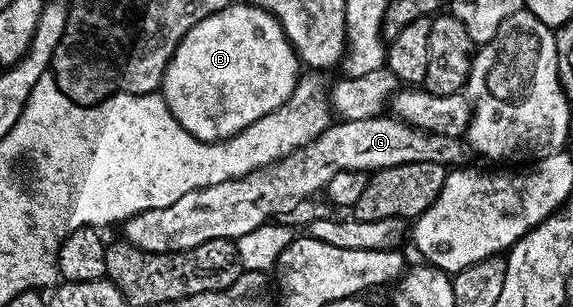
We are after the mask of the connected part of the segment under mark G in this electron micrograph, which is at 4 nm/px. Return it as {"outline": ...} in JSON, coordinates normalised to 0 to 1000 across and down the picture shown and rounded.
{"outline":[[[688,378],[592,391],[539,469],[518,482],[510,502],[496,502],[455,554],[323,625],[323,638],[316,638],[309,664],[295,664],[295,678],[267,678],[232,700],[213,726],[213,772],[253,821],[276,827],[344,808],[344,795],[365,782],[412,782],[471,726],[482,707],[480,684],[490,681],[499,658],[536,645],[555,619],[558,629],[597,554],[653,560],[723,528],[761,528],[782,547],[799,547],[817,524],[815,502],[818,489],[808,450],[752,436],[716,410],[712,397],[698,397]]]}

